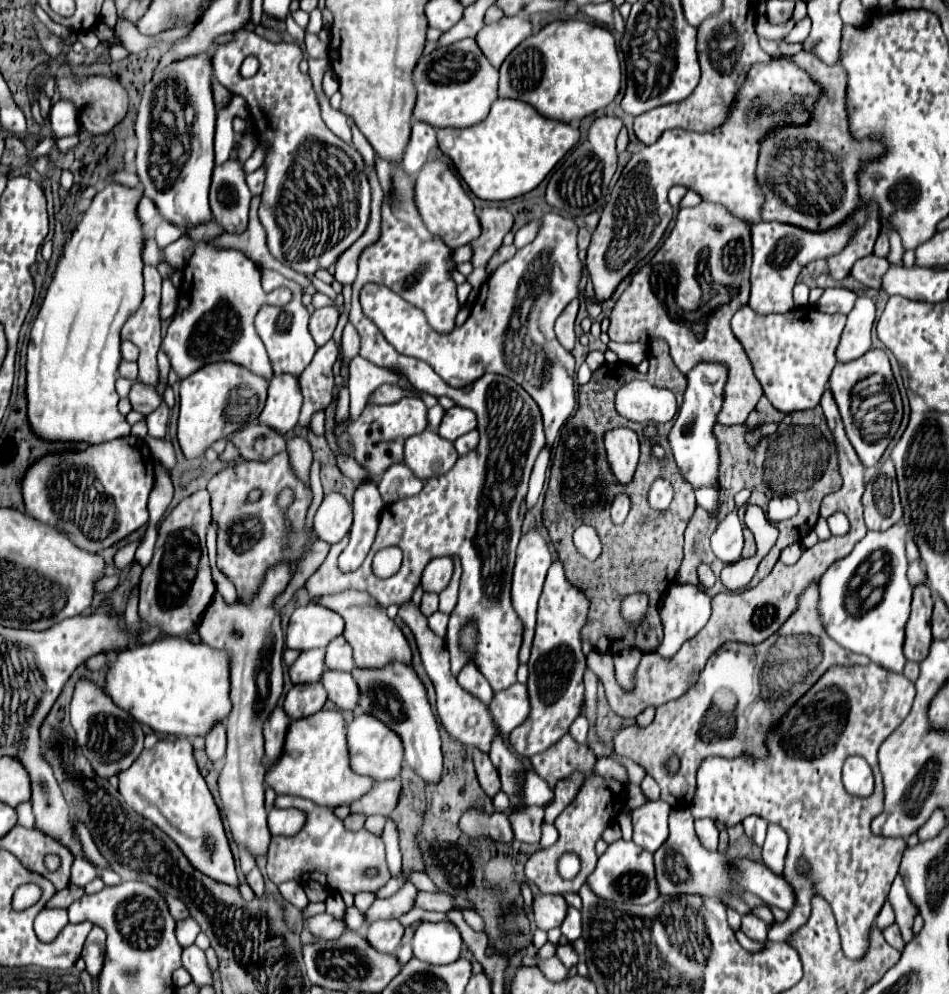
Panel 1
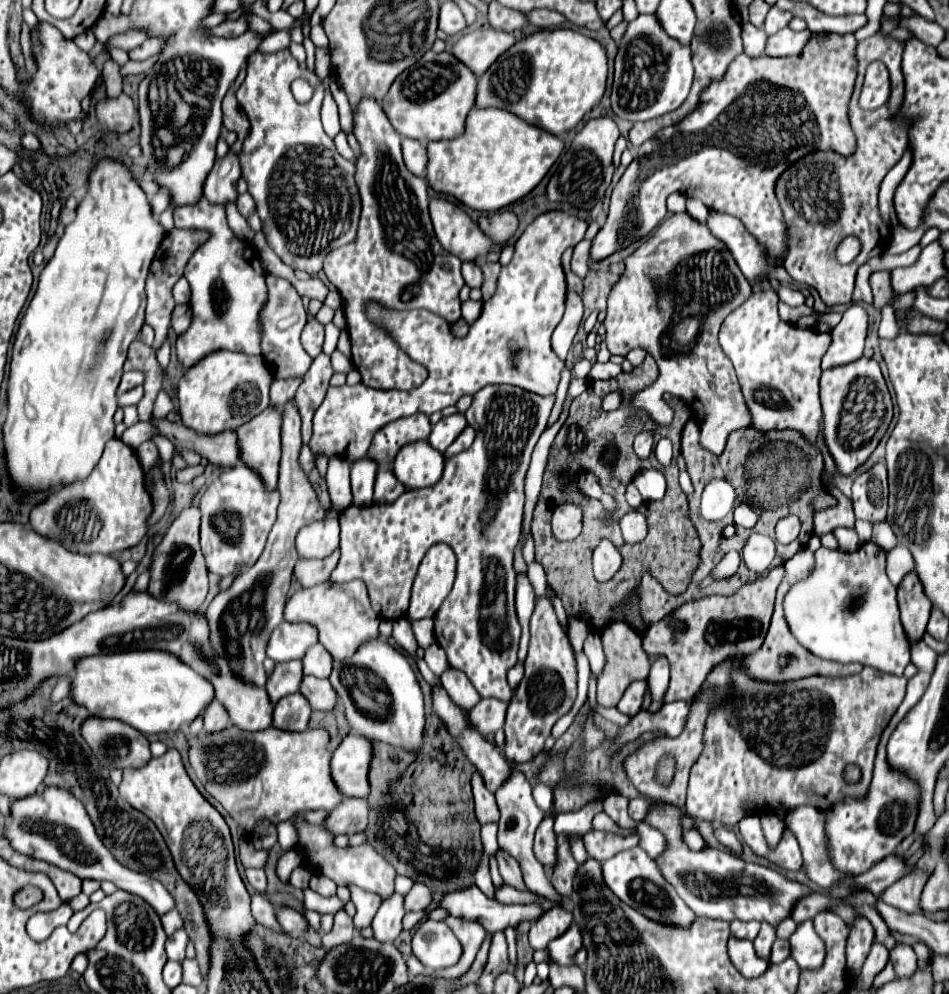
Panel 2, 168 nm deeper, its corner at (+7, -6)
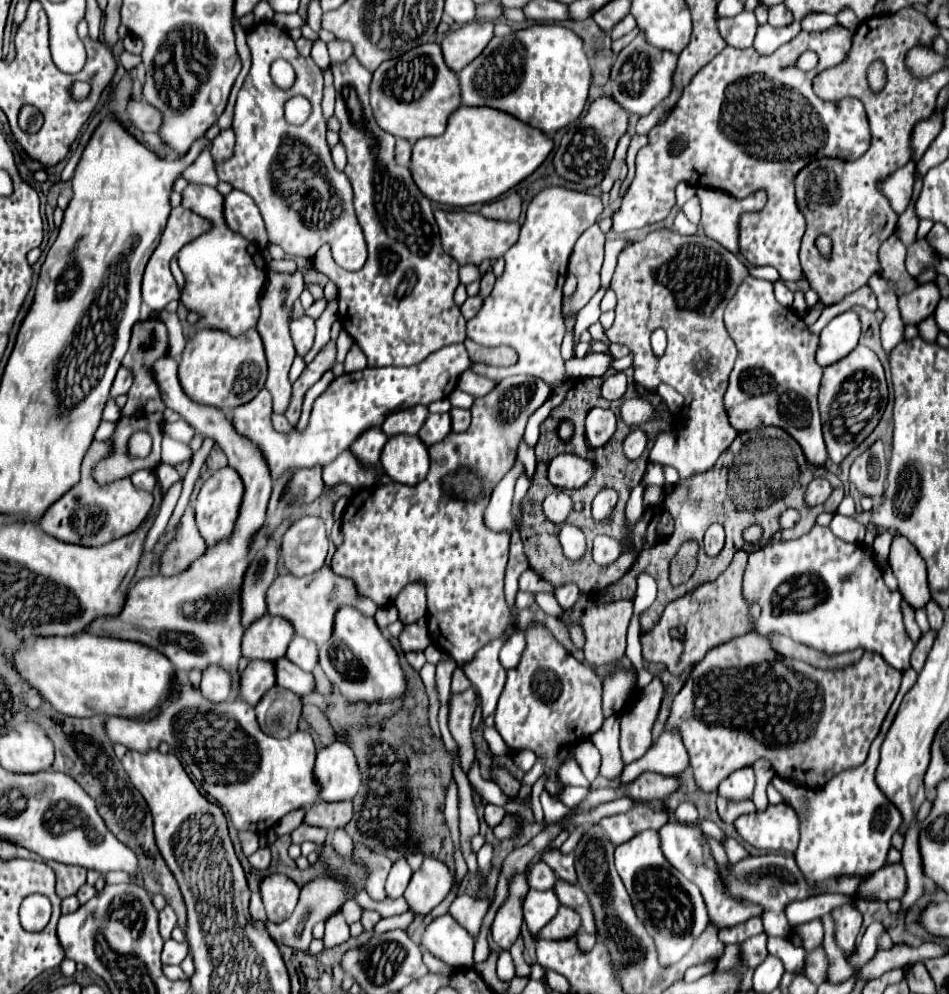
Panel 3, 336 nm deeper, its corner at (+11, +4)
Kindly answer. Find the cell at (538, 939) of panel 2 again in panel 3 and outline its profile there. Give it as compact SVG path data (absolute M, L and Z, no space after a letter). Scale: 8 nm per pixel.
M562 905L558 915L542 929L540 937L560 941L560 939L570 939L570 937L578 935L578 931L580 931L580 915Z

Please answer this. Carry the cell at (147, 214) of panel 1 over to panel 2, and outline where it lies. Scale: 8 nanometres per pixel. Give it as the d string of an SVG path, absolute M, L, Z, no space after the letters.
M160 191L160 193L156 193L156 195L150 199L150 207L152 207L152 213L154 213L156 217L160 217L160 213L162 213L164 209L168 209L168 205L170 205L170 195L168 195L168 191Z

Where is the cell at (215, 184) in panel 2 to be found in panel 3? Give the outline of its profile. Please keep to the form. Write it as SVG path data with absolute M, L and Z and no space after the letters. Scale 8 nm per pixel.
M222 129L218 137L212 141L212 157L214 161L224 161L232 155L232 151L234 151L234 131Z

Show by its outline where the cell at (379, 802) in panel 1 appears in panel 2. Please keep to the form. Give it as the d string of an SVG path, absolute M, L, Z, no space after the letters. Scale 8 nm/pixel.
M344 799L334 811L330 811L324 827L334 835L354 835L366 831L368 825L368 801L366 799Z

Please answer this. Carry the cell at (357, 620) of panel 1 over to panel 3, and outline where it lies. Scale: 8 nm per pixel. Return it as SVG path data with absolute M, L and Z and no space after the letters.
M324 565L318 573L306 575L306 577L292 577L290 573L278 575L274 579L274 583L270 585L268 593L266 593L268 613L288 619L292 623L296 635L314 641L318 647L322 647L330 639L330 631L332 631L336 609L340 605L344 605L344 603L346 605L354 605L356 609L360 609L368 617L374 617L374 613L378 609L370 599L358 597L356 585L350 579L338 577L328 565Z

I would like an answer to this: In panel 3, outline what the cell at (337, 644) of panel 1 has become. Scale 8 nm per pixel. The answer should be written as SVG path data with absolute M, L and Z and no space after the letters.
M294 637L288 645L288 651L286 651L286 657L298 665L300 669L304 671L312 671L318 663L318 647L312 643L312 641L306 641L304 637Z

